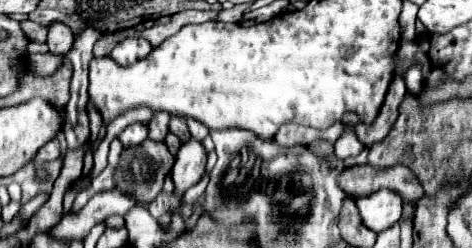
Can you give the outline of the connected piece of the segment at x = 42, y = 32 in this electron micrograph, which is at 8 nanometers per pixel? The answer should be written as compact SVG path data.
M29 19L20 22L20 26L29 39L38 43L45 43L47 39L47 29L41 29L41 26Z

